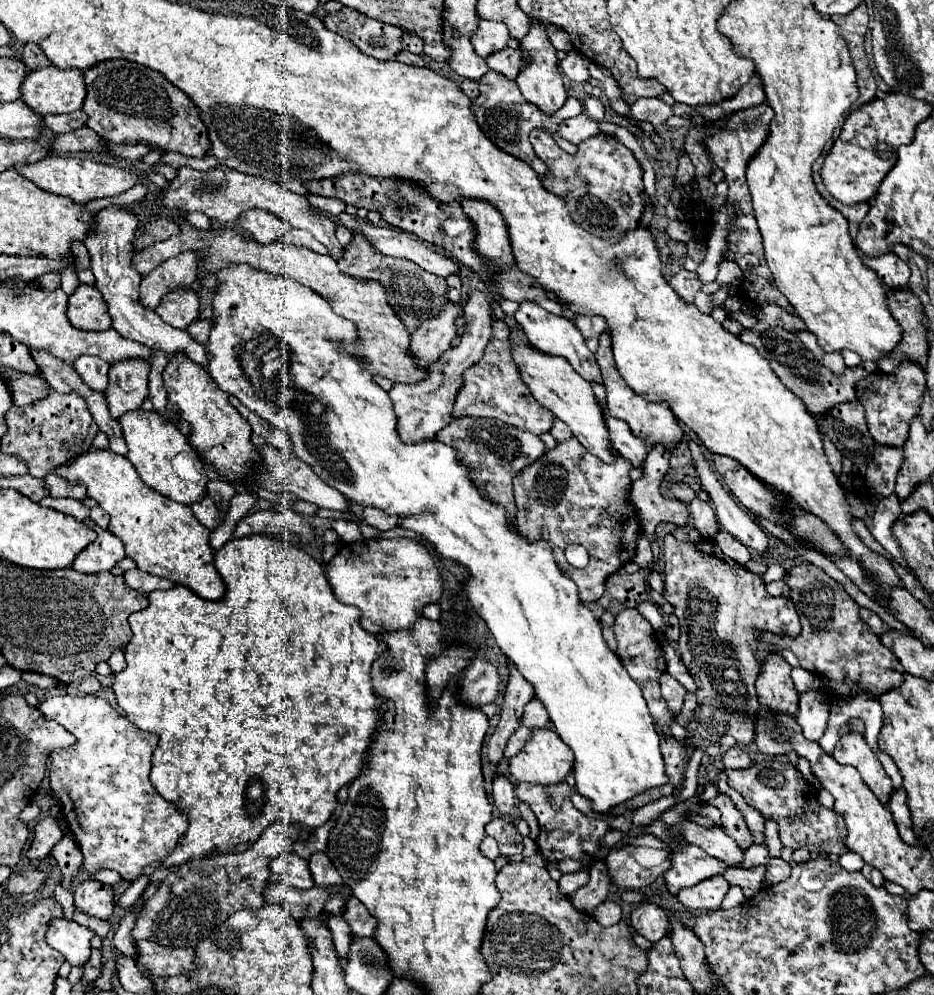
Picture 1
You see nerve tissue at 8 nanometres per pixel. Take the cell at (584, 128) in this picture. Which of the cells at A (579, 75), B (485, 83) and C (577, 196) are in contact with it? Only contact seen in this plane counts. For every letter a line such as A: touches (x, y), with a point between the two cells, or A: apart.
A: apart
B: touches (564, 122)
C: touches (589, 138)

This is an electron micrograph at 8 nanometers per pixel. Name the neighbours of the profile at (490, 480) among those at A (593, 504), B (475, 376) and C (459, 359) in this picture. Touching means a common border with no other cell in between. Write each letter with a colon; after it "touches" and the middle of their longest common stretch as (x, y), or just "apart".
A: touches (513, 478)
B: touches (500, 422)
C: touches (441, 428)

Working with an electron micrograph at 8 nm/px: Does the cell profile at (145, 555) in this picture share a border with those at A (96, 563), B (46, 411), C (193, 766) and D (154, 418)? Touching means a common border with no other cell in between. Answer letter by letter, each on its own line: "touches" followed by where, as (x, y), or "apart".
A: touches (119, 539)
B: touches (71, 459)
C: touches (200, 595)
D: touches (152, 487)

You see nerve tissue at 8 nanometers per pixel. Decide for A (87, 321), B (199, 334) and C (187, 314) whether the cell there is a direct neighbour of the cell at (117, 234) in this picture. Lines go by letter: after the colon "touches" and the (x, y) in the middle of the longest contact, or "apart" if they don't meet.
A: touches (106, 304)
B: touches (193, 338)
C: touches (167, 323)

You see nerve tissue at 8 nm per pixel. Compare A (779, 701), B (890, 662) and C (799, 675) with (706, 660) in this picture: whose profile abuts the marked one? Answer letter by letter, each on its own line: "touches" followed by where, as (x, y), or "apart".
A: touches (755, 686)
B: touches (786, 634)
C: apart

